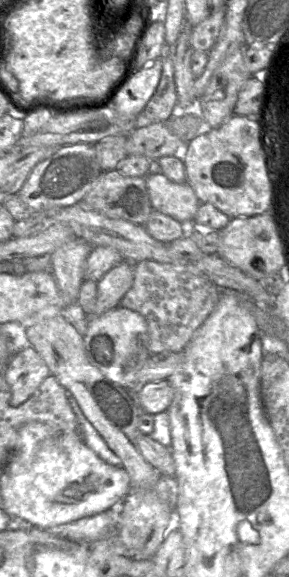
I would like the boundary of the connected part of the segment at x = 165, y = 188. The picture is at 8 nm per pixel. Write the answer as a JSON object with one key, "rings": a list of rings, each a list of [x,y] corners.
{"rings":[[[163,173],[147,174],[145,179],[153,210],[169,215],[182,225],[194,220],[200,201],[187,181],[176,183]]]}

